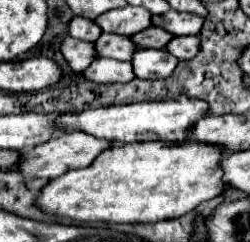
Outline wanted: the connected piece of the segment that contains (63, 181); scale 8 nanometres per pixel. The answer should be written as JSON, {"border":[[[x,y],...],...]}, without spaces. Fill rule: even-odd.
{"border":[[[141,141],[113,145],[103,151],[97,161],[85,169],[69,171],[57,179],[51,179],[39,195],[39,207],[45,213],[57,217],[69,217],[73,221],[115,221],[115,223],[155,223],[161,219],[175,219],[193,211],[199,203],[209,201],[225,193],[227,185],[221,181],[221,147],[201,143],[165,143],[165,141]]]}

